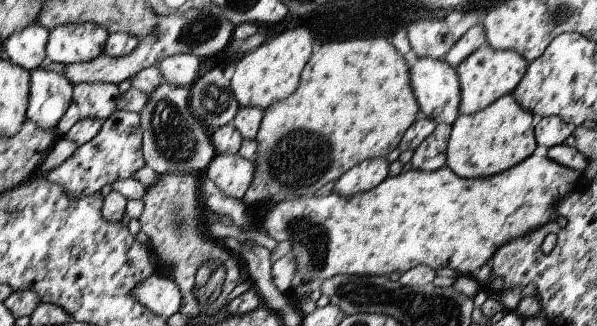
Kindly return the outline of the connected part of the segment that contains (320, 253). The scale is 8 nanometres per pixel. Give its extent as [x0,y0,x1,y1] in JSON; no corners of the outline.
[258,146,581,287]

